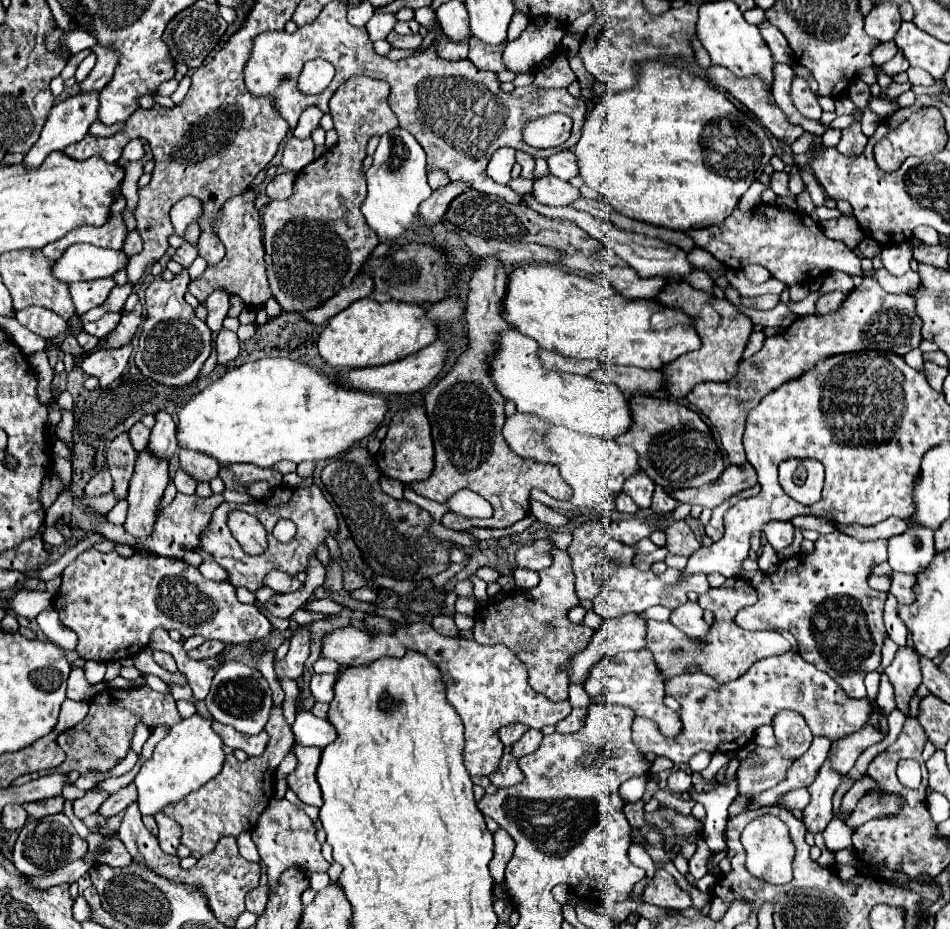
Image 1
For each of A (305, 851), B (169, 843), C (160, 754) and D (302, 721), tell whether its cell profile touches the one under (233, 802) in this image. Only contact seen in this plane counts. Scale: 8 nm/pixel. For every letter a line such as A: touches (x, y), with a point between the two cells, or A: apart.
A: touches (262, 814)
B: touches (178, 823)
C: touches (199, 787)
D: touches (293, 734)

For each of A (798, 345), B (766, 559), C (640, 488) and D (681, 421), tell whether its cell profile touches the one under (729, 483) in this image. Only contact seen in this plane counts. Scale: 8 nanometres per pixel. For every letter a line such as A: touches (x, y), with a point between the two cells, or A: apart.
A: touches (738, 464)
B: apart
C: apart
D: touches (699, 486)

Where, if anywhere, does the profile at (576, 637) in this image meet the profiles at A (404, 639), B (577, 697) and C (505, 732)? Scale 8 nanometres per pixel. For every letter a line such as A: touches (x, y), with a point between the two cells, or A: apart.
A: touches (525, 668)
B: touches (568, 691)
C: apart

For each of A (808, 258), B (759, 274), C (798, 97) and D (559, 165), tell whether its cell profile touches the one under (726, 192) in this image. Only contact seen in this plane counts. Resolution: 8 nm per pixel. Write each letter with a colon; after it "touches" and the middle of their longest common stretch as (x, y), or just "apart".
A: touches (712, 224)
B: apart
C: apart
D: touches (576, 161)

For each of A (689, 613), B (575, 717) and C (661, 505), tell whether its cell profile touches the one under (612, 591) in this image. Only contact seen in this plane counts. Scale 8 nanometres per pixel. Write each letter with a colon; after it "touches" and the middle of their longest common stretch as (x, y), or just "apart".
A: touches (679, 605)
B: apart
C: apart

